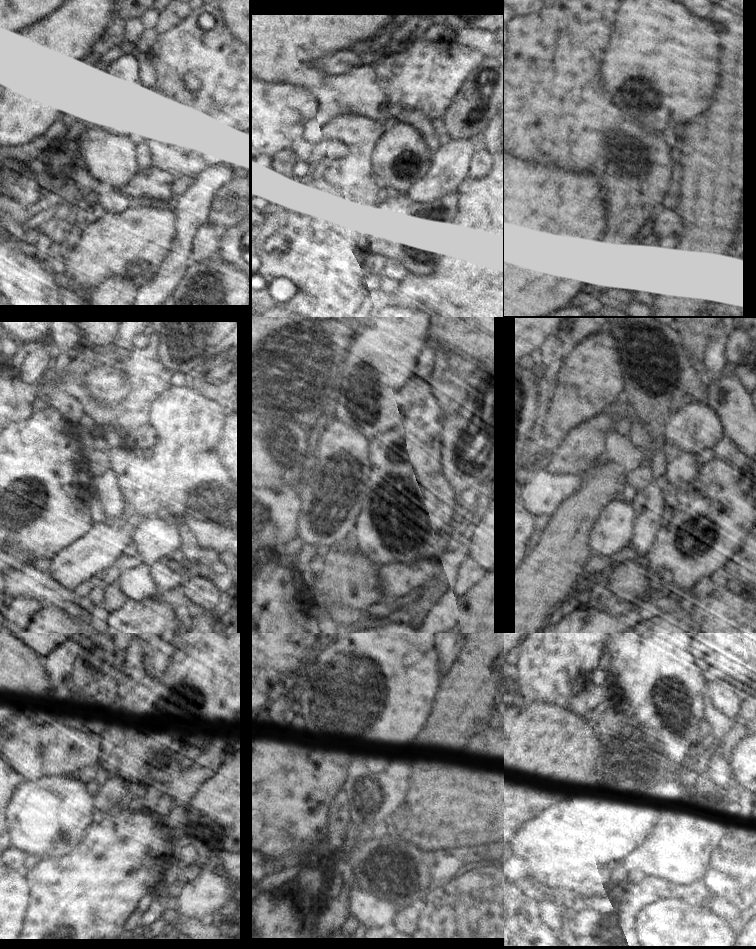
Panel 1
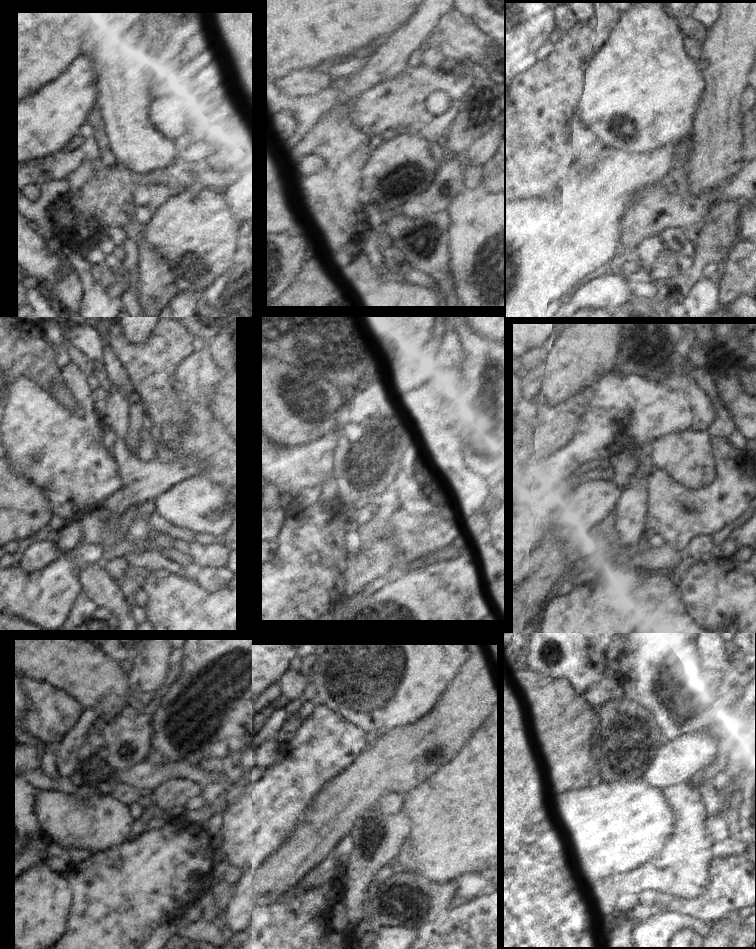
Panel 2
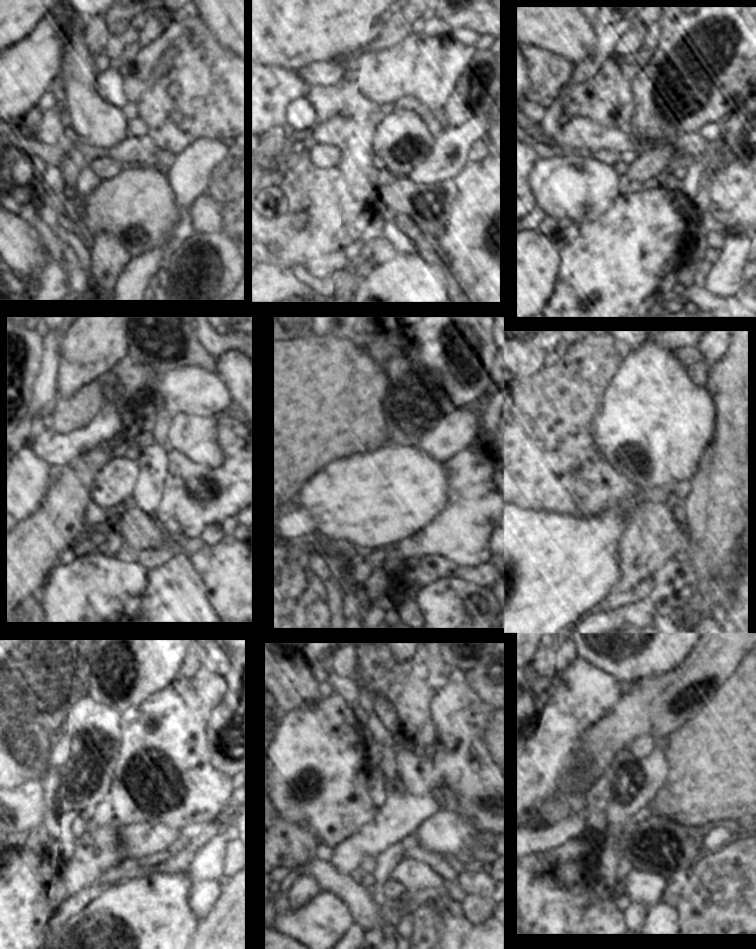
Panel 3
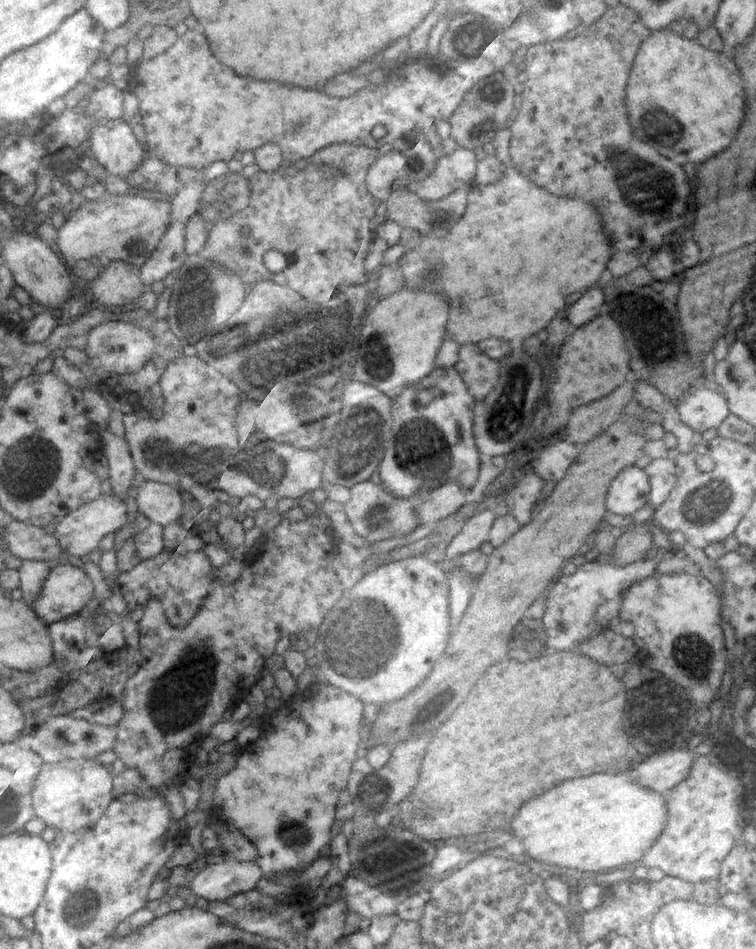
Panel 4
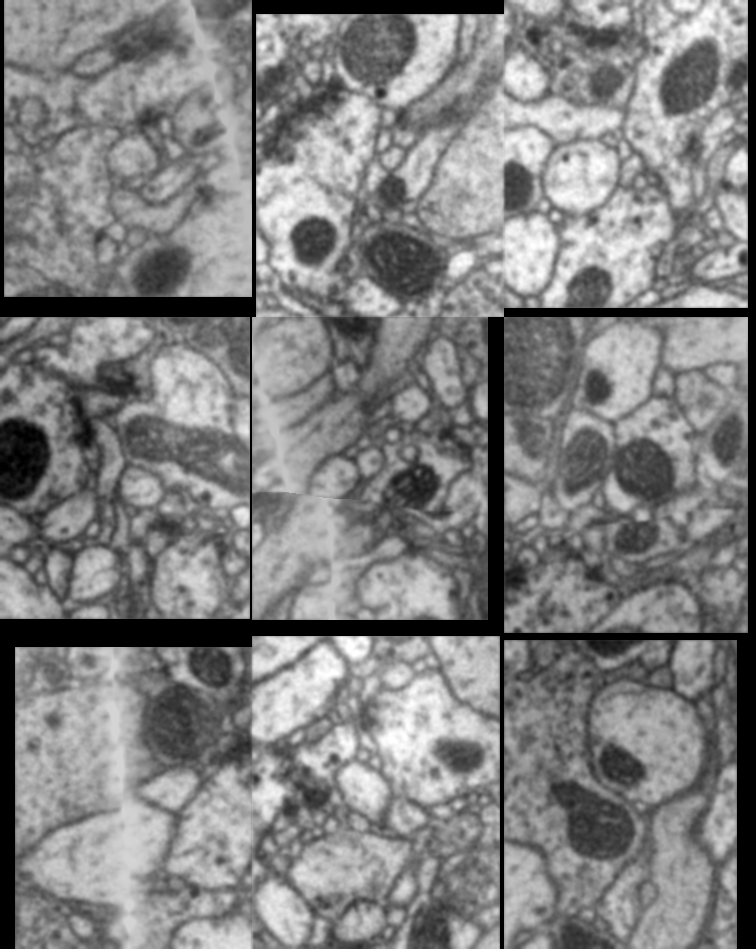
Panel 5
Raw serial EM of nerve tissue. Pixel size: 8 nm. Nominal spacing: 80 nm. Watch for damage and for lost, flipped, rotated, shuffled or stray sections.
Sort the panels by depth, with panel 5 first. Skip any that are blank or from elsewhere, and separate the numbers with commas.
5, 4, 1, 3, 2

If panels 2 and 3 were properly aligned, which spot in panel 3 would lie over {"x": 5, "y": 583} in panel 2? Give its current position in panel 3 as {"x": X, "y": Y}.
{"x": 275, "y": 909}

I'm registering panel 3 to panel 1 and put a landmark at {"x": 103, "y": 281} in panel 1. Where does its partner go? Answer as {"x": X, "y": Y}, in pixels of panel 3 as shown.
{"x": 98, "y": 244}

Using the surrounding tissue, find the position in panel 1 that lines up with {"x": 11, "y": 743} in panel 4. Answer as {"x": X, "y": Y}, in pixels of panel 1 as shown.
{"x": 9, "y": 729}

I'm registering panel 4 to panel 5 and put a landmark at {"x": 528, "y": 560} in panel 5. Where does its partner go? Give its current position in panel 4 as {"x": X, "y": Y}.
{"x": 272, "y": 538}

